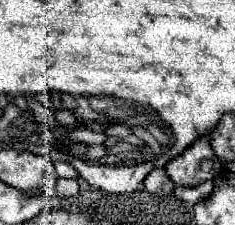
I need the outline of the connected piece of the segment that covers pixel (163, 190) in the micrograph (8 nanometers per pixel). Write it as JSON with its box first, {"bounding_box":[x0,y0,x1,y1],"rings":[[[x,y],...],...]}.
{"bounding_box":[144,168,174,194],"rings":[[[156,168],[152,170],[146,180],[144,180],[144,188],[148,192],[158,192],[158,194],[168,194],[174,188],[174,182],[170,180],[170,176],[166,174],[164,168]]]}

